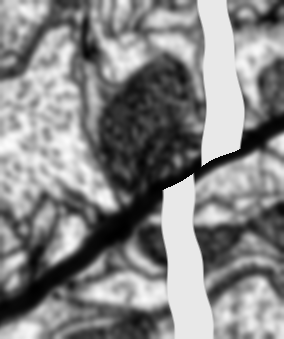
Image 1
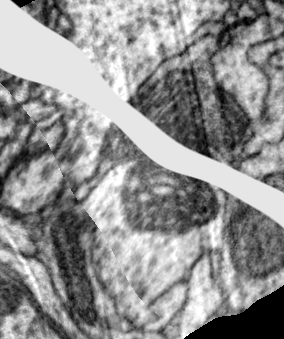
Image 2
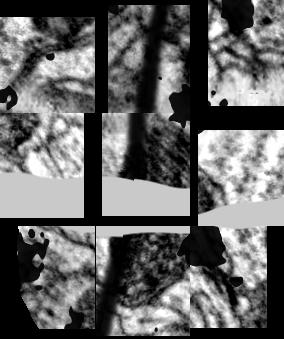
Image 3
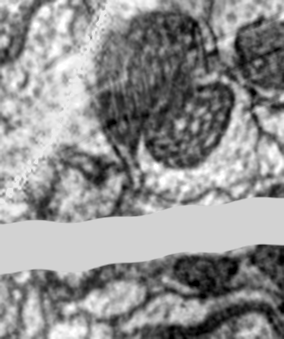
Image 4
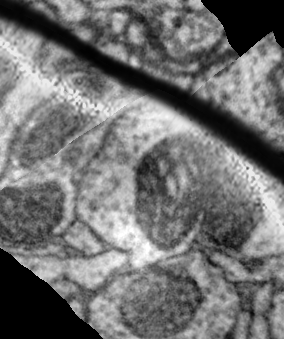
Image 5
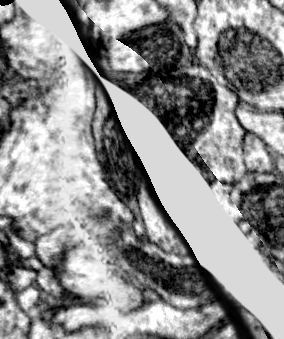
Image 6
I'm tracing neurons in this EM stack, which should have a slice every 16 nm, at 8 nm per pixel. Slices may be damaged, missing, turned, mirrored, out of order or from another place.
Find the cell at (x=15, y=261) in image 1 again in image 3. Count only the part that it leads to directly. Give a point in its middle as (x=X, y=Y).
(x=220, y=24)

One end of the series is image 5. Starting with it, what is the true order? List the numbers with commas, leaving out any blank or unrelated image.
5, 2, 6, 3, 4, 1

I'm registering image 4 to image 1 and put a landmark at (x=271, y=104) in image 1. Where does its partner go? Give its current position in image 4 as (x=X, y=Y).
(x=243, y=56)

